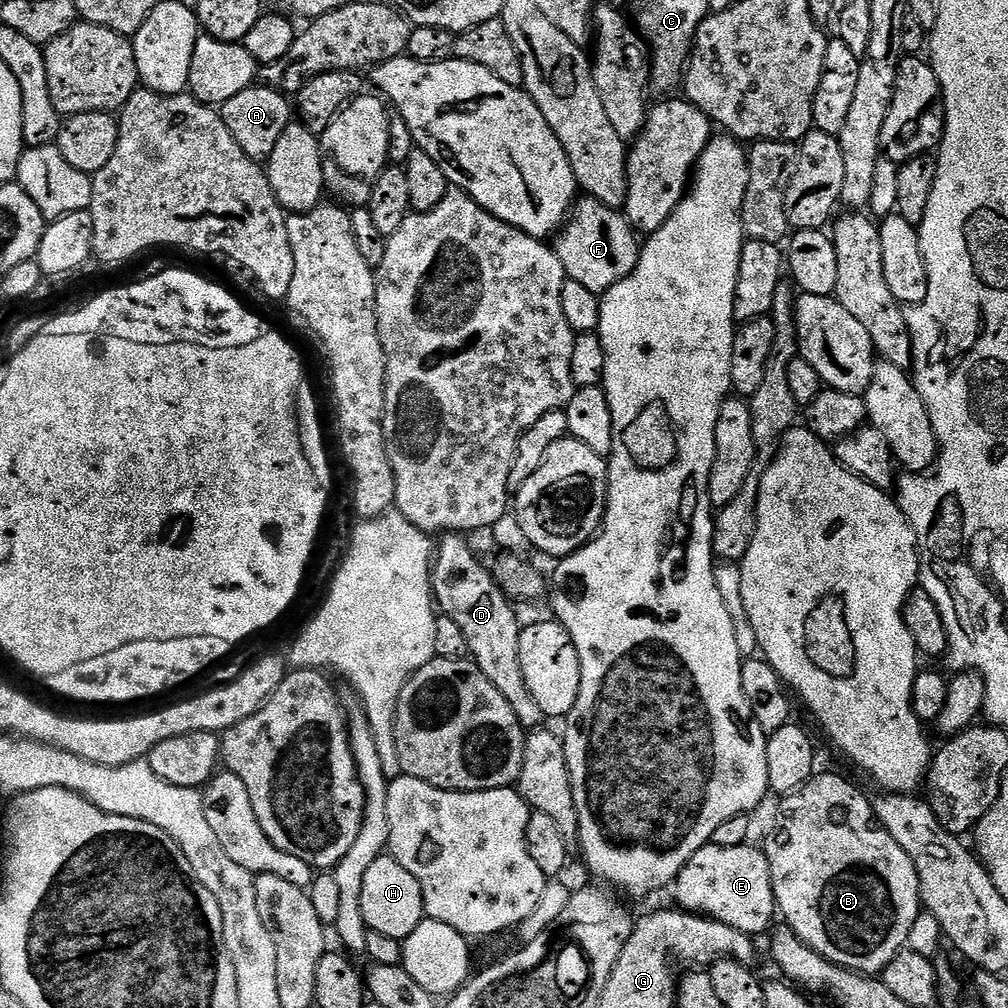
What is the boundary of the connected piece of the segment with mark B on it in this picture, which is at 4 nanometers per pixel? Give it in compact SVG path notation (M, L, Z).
M824 772L813 775L797 792L785 795L780 804L780 817L776 820L776 825L768 832L768 837L762 843L762 850L770 862L770 874L772 875L772 889L776 899L776 907L779 915L784 915L787 927L798 939L810 946L810 950L817 952L822 958L834 962L843 968L849 968L851 972L861 974L880 974L884 968L896 957L908 943L910 928L914 925L914 920L918 918L922 911L920 903L920 879L914 870L914 862L910 862L906 850L890 838L890 834L877 823L876 814L872 810L872 801L866 795L863 796L858 789L854 788L850 781L843 780L840 776L835 776L832 772Z

